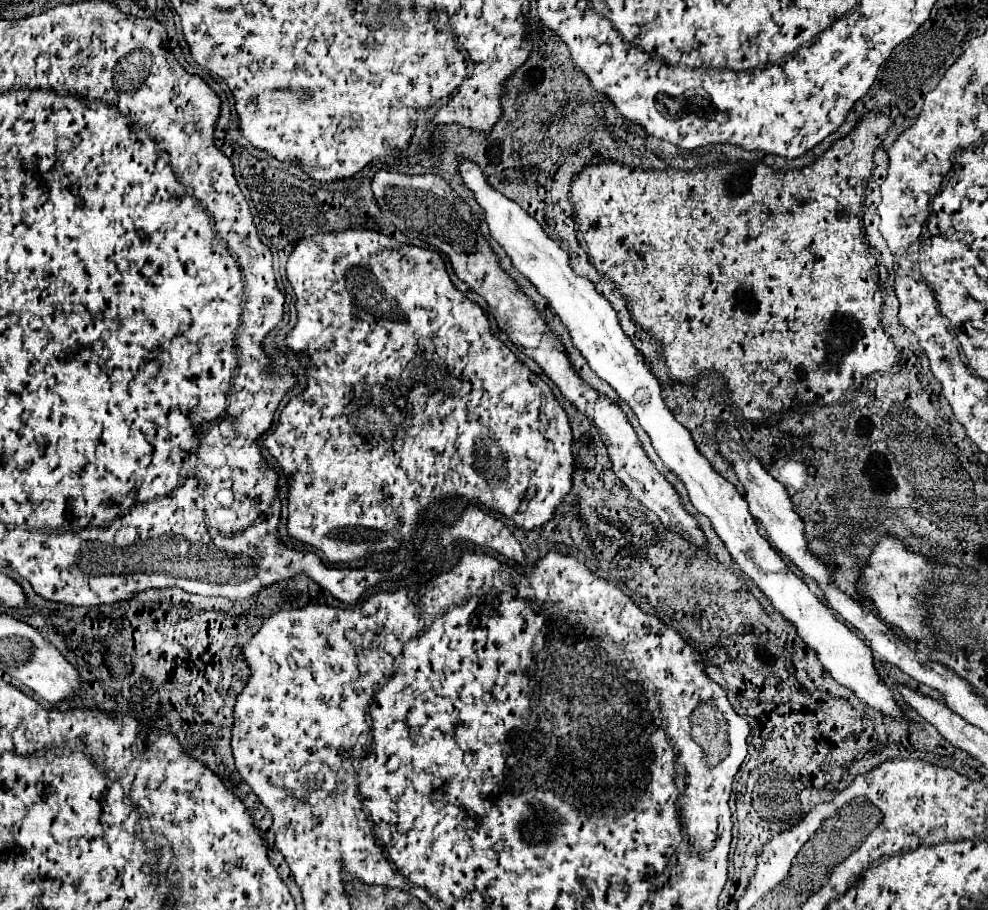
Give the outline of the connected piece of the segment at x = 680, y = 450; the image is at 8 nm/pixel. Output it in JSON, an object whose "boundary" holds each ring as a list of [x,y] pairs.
{"boundary":[[[462,161],[460,165],[460,177],[466,183],[466,187],[476,195],[478,205],[486,213],[486,221],[490,227],[492,237],[502,245],[502,249],[508,253],[512,265],[526,275],[538,291],[550,301],[554,311],[560,315],[562,323],[568,327],[574,345],[578,351],[586,357],[592,371],[610,383],[618,397],[630,405],[630,409],[636,413],[638,423],[642,429],[650,435],[652,445],[664,465],[676,473],[686,489],[692,505],[710,519],[714,531],[728,547],[732,559],[738,563],[738,567],[748,575],[750,581],[754,581],[762,593],[772,601],[772,605],[796,627],[798,635],[818,653],[818,659],[822,661],[824,669],[844,687],[852,689],[854,695],[874,707],[880,709],[884,715],[892,715],[896,719],[902,719],[902,709],[894,703],[894,697],[890,689],[880,681],[874,663],[872,663],[872,651],[870,647],[844,623],[840,623],[832,611],[820,603],[820,599],[808,589],[808,585],[790,571],[790,567],[784,563],[784,559],[778,555],[778,551],[758,533],[756,521],[748,511],[746,499],[736,491],[736,487],[726,481],[722,475],[718,475],[708,459],[698,451],[690,431],[676,421],[672,411],[666,407],[662,389],[654,373],[644,361],[644,355],[632,345],[628,335],[622,331],[616,311],[612,305],[594,289],[594,283],[582,275],[576,275],[570,267],[568,253],[554,243],[540,223],[530,217],[520,205],[504,197],[502,193],[494,191],[486,177],[482,175],[482,169],[472,161]]]}

